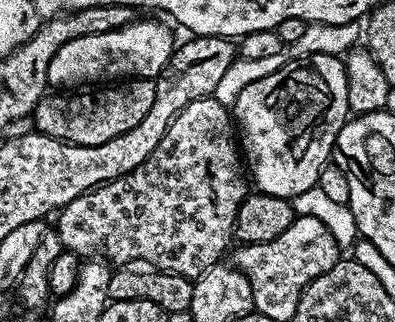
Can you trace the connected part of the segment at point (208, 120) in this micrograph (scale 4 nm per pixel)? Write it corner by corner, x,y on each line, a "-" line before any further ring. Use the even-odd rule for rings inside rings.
213,95
201,97
188,103
184,111
174,116
168,131
164,131
164,139
156,143
156,151
152,151
152,155
148,155
140,167
72,199
72,203
68,203
57,214
56,228
63,246
69,252
79,255
101,254
107,262
118,267
145,263
156,269
197,279
204,270
219,264
225,258
222,256
226,248
227,253
231,248
230,241
235,240
236,211
248,195
246,181
248,185
231,110
220,104

